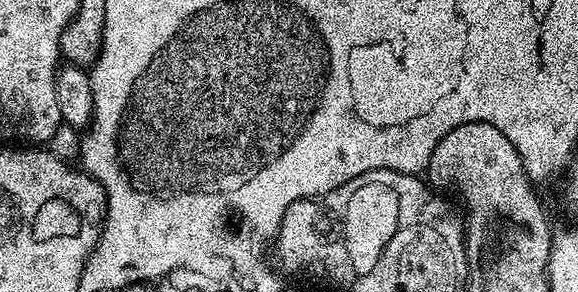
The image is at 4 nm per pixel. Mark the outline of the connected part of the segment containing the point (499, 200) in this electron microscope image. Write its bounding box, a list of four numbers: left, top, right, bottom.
[428,123,552,263]

